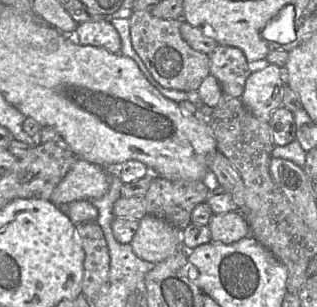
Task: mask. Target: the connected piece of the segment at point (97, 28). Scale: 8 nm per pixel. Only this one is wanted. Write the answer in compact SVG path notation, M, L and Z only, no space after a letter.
M109 20L80 23L74 33L68 36L77 44L101 47L114 54L121 53L120 35Z

